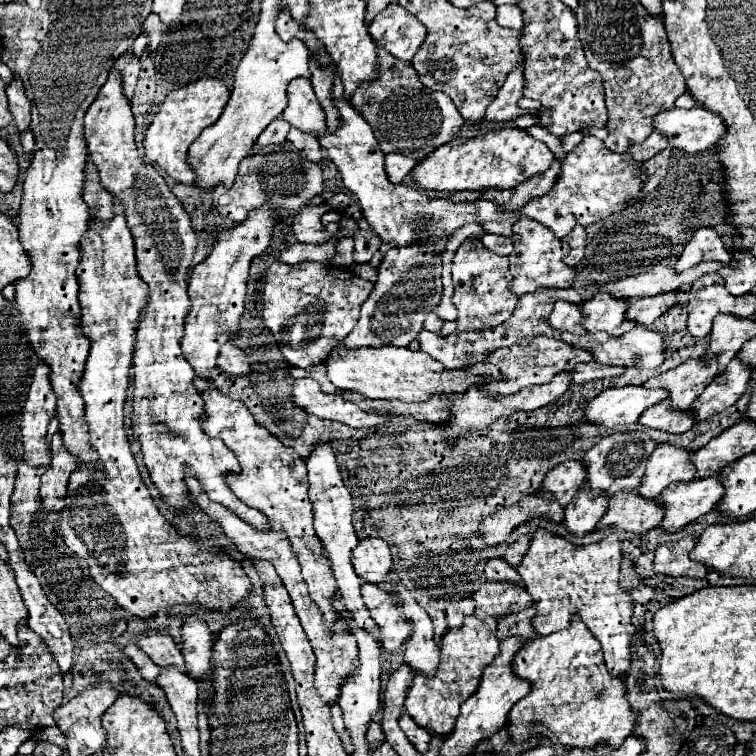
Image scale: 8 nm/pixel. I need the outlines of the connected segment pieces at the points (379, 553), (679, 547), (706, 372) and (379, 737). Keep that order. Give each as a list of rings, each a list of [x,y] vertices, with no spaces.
[[[361,538],[359,544],[353,548],[353,568],[355,572],[373,584],[379,584],[385,580],[387,572],[391,570],[391,552],[389,544],[381,538]]]
[[[687,534],[677,542],[663,542],[655,550],[655,572],[667,576],[691,576],[705,578],[707,566],[689,558],[689,552],[695,546],[695,534]]]
[[[705,356],[687,360],[677,368],[671,368],[645,382],[647,388],[669,390],[671,404],[677,410],[689,410],[693,400],[705,390],[705,386],[717,376],[717,356],[707,360]]]
[[[371,720],[371,722],[369,722],[369,726],[367,726],[367,734],[365,734],[365,740],[367,740],[371,746],[381,744],[381,742],[385,740],[385,736],[383,736],[381,726],[379,726],[377,720]]]

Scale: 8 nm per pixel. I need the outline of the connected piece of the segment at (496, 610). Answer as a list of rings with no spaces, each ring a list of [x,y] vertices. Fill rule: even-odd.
[[[485,582],[481,590],[473,594],[473,600],[477,604],[475,614],[479,618],[485,618],[485,616],[499,618],[503,614],[517,612],[533,604],[525,588],[513,582]]]

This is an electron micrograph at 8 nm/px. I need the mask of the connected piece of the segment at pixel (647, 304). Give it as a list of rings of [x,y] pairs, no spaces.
[[[679,290],[663,292],[663,294],[657,294],[657,296],[649,296],[649,298],[639,298],[627,308],[625,316],[629,320],[637,320],[643,326],[649,326],[661,314],[665,314],[667,310],[671,310],[677,304],[677,294],[679,294]]]

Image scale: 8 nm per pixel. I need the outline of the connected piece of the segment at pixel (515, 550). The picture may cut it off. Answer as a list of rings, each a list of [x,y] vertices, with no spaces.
[[[519,536],[513,544],[507,546],[505,550],[505,560],[511,564],[511,566],[519,566],[521,564],[521,558],[523,554],[527,552],[527,546],[529,546],[529,536]]]

